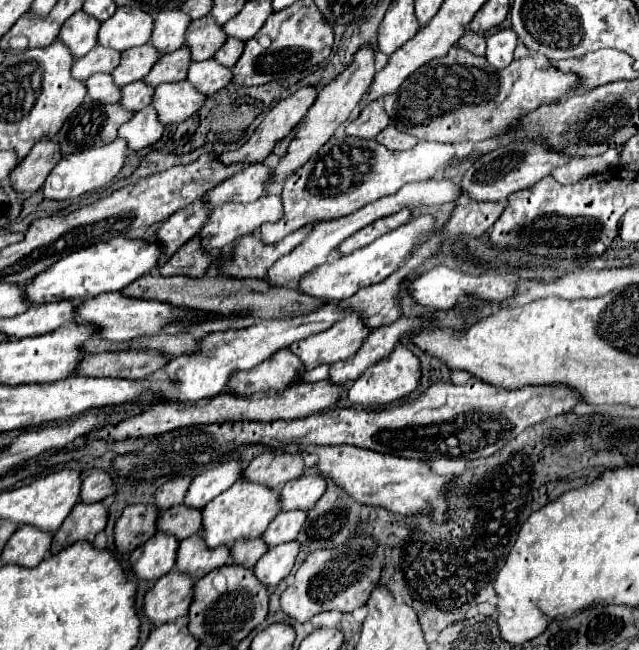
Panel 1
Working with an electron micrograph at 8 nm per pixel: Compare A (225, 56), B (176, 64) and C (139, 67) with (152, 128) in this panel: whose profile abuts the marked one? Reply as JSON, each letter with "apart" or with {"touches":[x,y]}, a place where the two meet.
{"A":"apart","B":"apart","C":"apart"}

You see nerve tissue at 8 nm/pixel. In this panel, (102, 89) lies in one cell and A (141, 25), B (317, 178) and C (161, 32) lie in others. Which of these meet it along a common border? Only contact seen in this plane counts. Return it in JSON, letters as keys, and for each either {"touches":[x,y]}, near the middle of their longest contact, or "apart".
{"A":"apart","B":"apart","C":"apart"}

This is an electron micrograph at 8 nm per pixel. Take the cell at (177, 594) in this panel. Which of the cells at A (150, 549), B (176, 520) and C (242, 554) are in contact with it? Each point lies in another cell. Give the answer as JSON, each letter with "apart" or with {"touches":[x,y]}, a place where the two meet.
{"A":{"touches":[162,576]},"B":"apart","C":"apart"}

